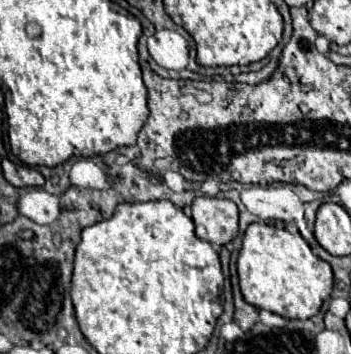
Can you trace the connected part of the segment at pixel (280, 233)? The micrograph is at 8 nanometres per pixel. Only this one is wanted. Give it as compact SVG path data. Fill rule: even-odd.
M251 223L247 227L237 273L247 303L287 319L309 319L317 315L333 289L333 271L329 269L329 263L313 255L311 247L299 233L289 233L287 229L267 223Z

